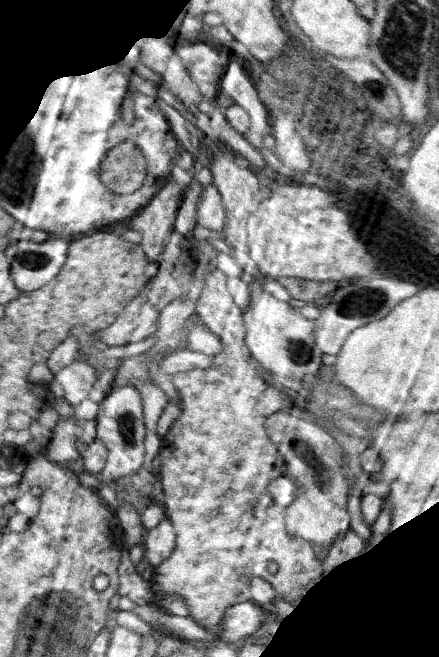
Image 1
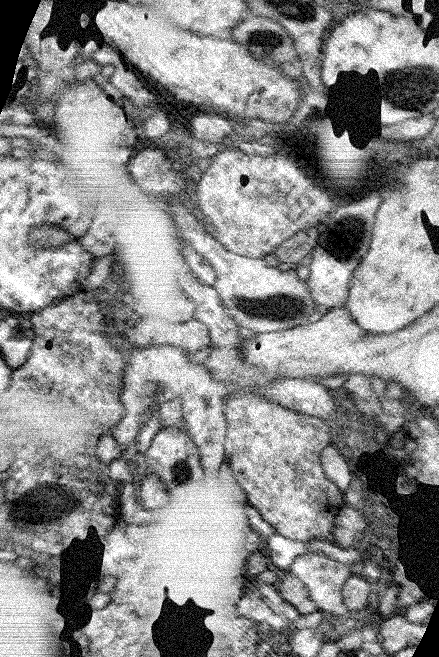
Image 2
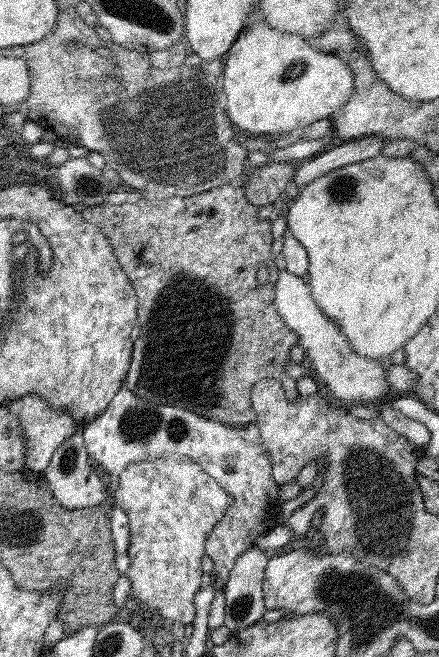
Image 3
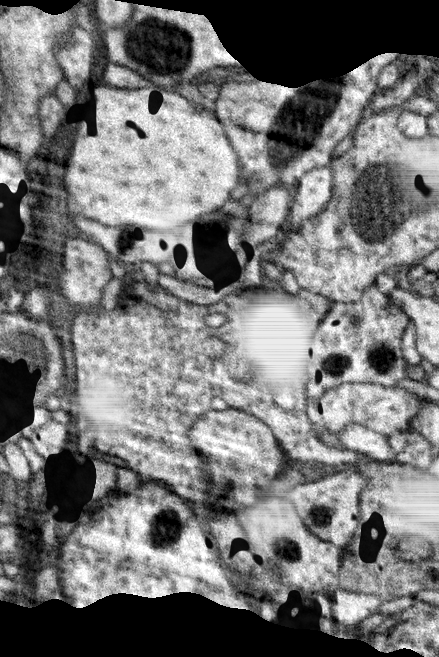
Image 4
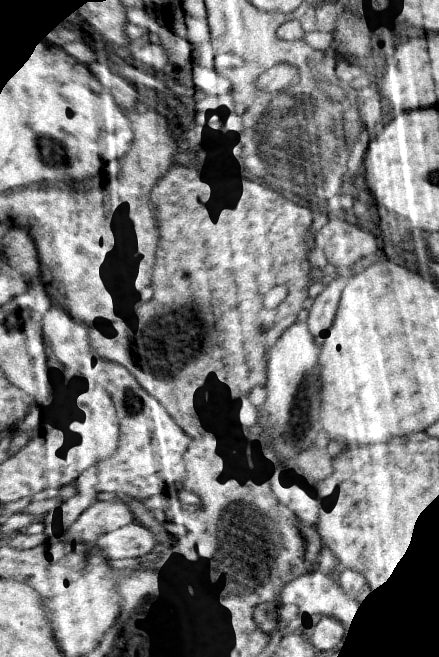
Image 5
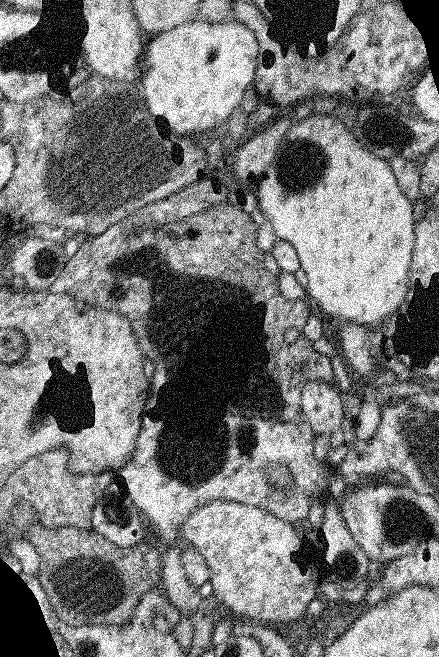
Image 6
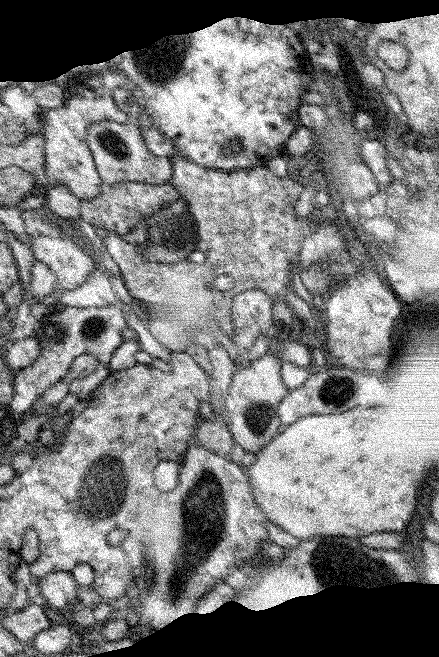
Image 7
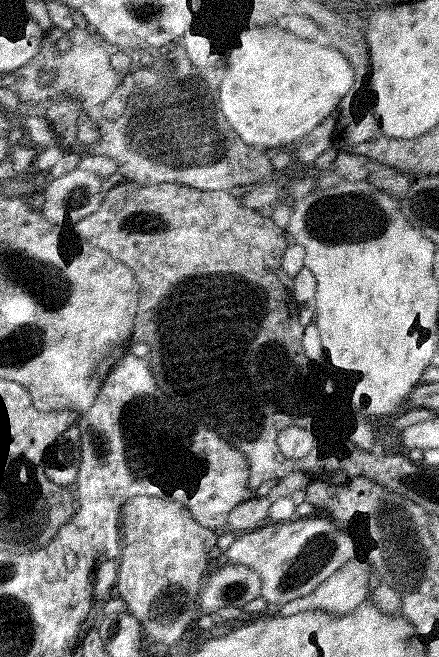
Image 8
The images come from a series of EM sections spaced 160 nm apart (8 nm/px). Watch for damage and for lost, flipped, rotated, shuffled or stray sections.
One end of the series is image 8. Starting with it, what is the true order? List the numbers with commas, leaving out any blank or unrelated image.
8, 6, 3, 5, 4, 7, 1, 2

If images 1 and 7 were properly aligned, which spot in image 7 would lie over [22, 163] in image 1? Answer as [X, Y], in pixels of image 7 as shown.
[173, 76]

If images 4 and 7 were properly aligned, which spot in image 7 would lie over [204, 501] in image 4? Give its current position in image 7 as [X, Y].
[191, 160]

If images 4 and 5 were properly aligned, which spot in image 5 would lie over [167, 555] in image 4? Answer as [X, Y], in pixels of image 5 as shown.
[43, 157]

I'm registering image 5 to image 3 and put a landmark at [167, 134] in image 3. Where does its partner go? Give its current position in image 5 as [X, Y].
[304, 136]

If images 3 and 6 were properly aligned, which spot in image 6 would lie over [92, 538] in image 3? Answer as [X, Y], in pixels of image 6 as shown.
[172, 576]

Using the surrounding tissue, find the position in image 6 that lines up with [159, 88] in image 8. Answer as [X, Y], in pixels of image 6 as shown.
[82, 127]

